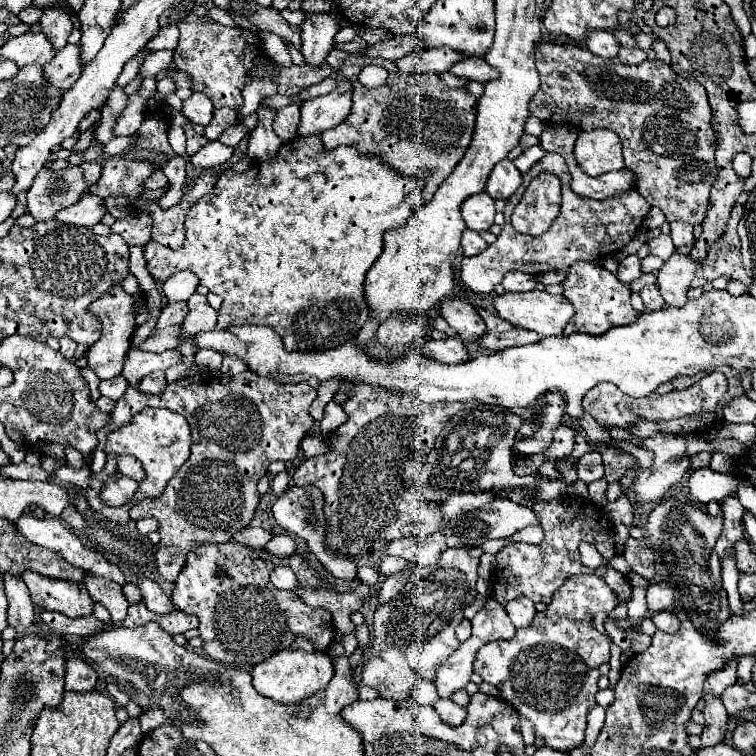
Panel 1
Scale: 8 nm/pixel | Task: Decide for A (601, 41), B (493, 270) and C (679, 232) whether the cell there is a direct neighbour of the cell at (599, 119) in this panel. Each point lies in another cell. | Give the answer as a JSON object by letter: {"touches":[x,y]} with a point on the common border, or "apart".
{"A":{"touches":[597,55]},"B":{"touches":[642,196]},"C":{"touches":[683,221]}}

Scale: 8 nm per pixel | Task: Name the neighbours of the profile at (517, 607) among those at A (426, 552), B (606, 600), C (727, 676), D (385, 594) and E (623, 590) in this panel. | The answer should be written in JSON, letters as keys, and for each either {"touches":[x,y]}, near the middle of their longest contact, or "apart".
{"A":"apart","B":{"touches":[529,624]},"C":"apart","D":"apart","E":{"touches":[520,595]}}

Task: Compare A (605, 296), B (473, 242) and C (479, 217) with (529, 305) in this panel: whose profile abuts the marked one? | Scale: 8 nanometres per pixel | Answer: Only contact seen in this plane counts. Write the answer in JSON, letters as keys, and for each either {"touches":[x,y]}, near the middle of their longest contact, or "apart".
{"A":{"touches":[573,309]},"B":"apart","C":"apart"}

